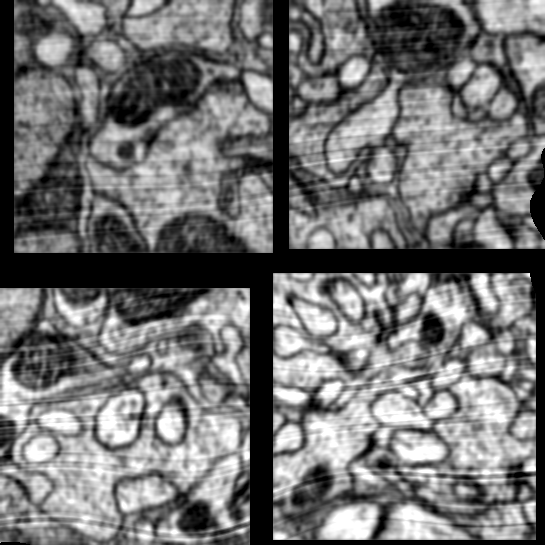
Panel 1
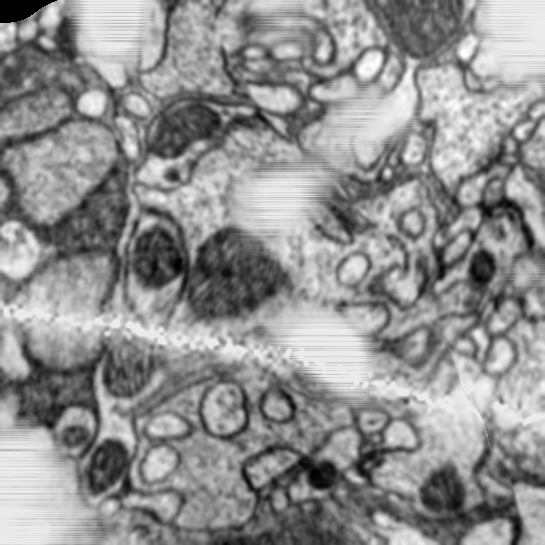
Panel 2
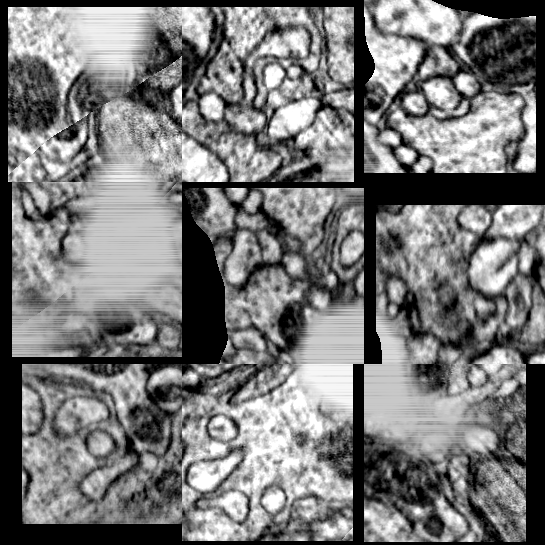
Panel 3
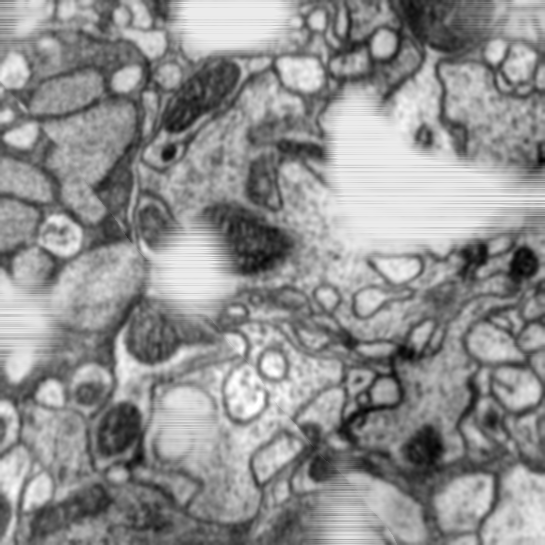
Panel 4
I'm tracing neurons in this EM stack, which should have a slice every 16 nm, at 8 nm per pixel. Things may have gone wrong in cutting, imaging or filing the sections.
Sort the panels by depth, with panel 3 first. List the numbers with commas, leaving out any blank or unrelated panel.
3, 4, 1, 2

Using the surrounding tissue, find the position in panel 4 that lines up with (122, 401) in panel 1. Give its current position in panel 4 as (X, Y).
(246, 372)

